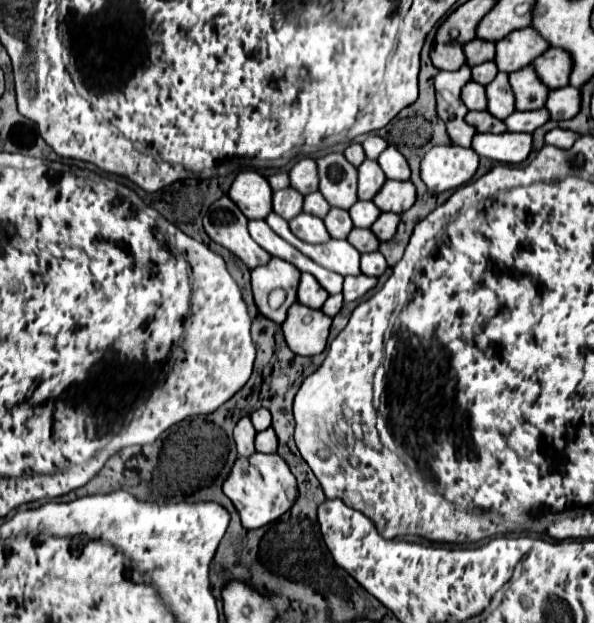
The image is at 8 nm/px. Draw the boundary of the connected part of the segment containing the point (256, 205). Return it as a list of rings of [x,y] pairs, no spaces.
[[[256,171],[238,173],[228,197],[236,201],[248,219],[266,219],[266,215],[272,211],[272,189],[268,181]]]

